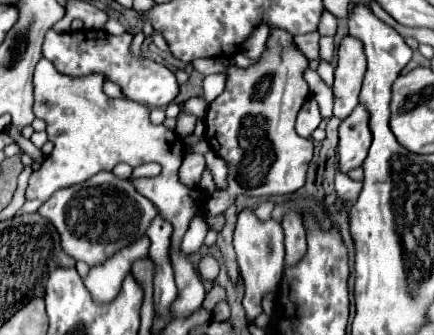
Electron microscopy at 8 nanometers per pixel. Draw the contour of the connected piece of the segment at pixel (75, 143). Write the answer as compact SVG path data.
M41 58L33 76L34 105L33 112L36 118L45 120L47 124L47 136L55 144L51 156L47 158L45 164L37 172L31 174L29 186L27 186L27 200L49 200L53 192L61 188L69 188L73 184L85 182L91 176L95 176L101 170L113 170L117 162L127 162L131 166L139 166L145 162L157 162L163 166L161 170L161 184L157 186L157 196L153 196L153 204L159 210L159 216L163 220L173 224L173 238L171 238L171 260L175 268L175 282L179 288L177 302L173 306L175 318L185 318L191 312L195 312L203 298L205 298L205 288L201 284L199 274L193 270L189 260L179 254L179 244L181 238L191 222L193 216L205 216L209 228L217 228L221 232L225 218L223 214L219 216L209 216L201 208L205 204L205 194L199 190L191 190L183 186L177 178L177 170L183 162L185 146L181 138L173 132L167 130L163 124L155 126L149 120L149 110L131 100L113 100L103 92L105 78L103 74L87 74L87 76L67 76L55 70L55 66L47 60Z

